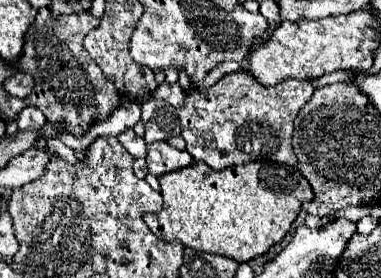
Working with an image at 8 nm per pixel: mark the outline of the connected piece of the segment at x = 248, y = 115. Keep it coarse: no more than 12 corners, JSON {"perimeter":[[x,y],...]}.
{"perimeter":[[247,70],[175,108],[193,160],[293,166],[309,80]]}

